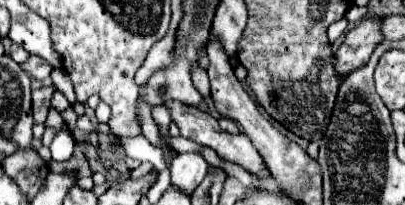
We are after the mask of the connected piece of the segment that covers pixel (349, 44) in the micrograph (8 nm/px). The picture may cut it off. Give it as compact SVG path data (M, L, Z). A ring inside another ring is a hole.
M362 20L356 28L352 28L342 46L334 54L334 70L342 76L352 72L354 68L366 64L370 52L374 52L374 44L382 42L382 34L378 34L378 20Z

